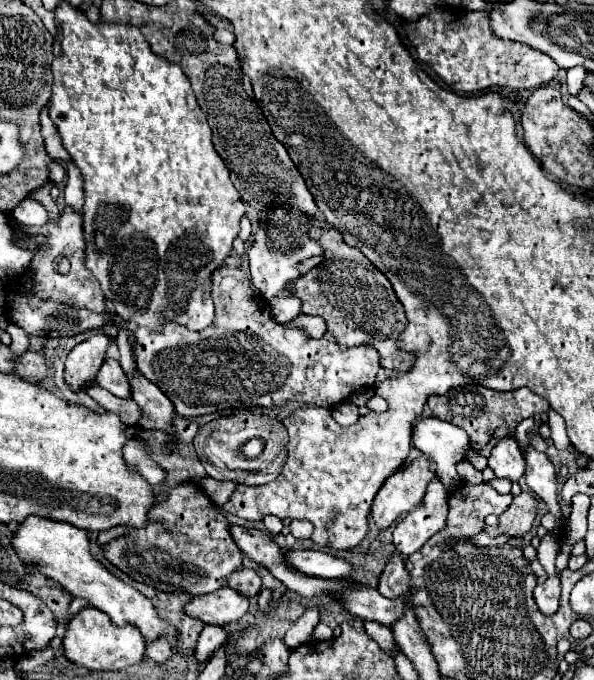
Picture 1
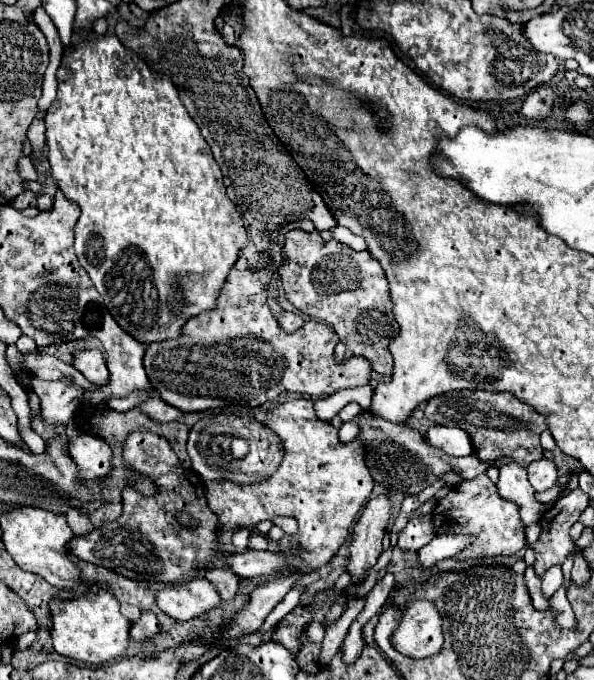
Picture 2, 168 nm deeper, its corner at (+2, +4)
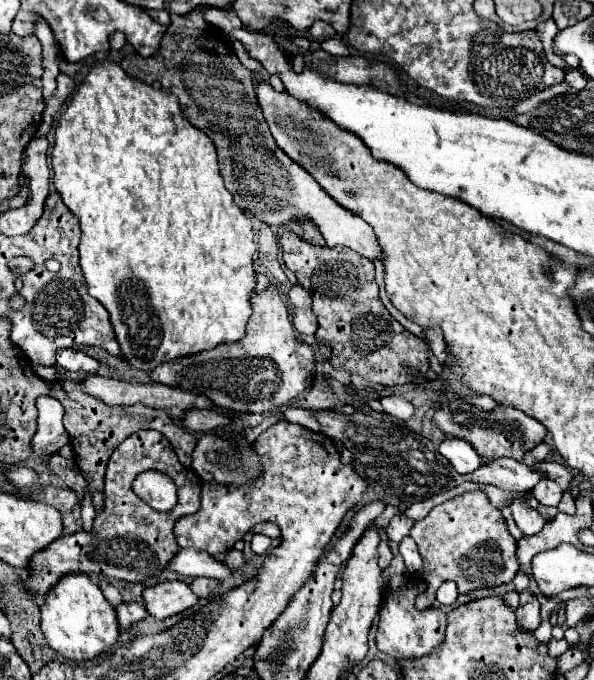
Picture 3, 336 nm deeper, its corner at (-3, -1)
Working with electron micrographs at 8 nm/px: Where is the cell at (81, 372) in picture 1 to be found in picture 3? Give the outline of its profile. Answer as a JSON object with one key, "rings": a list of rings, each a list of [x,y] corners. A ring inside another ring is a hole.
{"rings":[[[42,395],[36,399],[36,407],[40,411],[38,415],[38,431],[32,439],[32,449],[38,455],[52,455],[58,453],[60,447],[64,447],[70,437],[62,425],[64,417],[64,405],[50,395]]]}

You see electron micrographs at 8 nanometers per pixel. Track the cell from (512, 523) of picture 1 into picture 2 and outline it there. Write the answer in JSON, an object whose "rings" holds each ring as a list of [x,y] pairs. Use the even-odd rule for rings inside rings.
{"rings":[[[486,473],[473,480],[461,482],[443,498],[443,502],[437,502],[437,506],[433,508],[433,524],[435,534],[453,532],[453,534],[467,534],[473,538],[473,542],[455,556],[457,560],[513,556],[525,546],[519,508],[497,494],[496,486],[493,486]]]}

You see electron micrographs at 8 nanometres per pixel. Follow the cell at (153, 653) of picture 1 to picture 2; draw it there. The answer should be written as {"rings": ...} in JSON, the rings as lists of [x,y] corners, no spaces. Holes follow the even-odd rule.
{"rings":[[[141,612],[141,618],[131,624],[133,624],[133,628],[129,630],[129,636],[135,640],[145,640],[159,632],[159,622],[153,612]]]}

